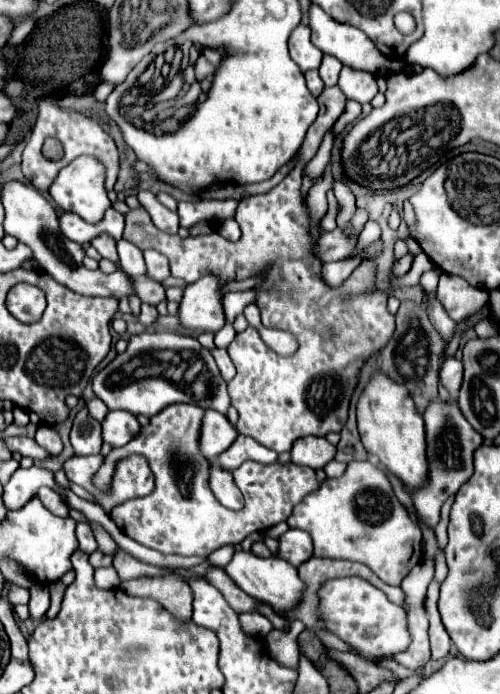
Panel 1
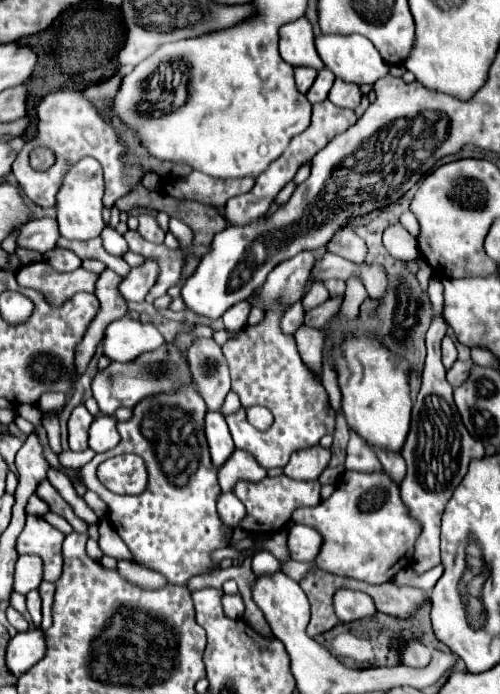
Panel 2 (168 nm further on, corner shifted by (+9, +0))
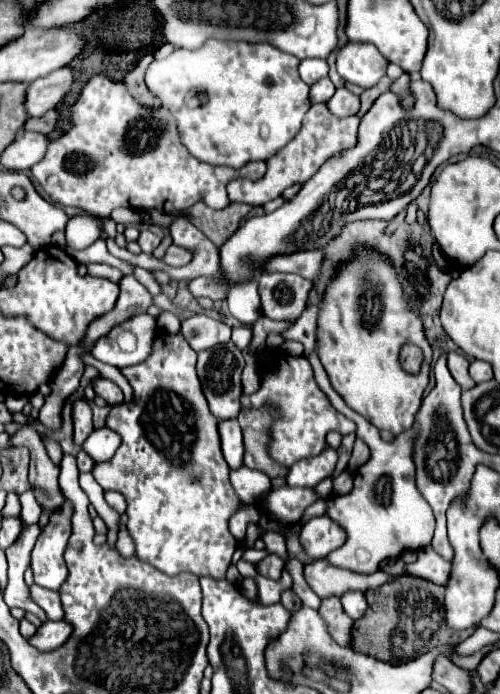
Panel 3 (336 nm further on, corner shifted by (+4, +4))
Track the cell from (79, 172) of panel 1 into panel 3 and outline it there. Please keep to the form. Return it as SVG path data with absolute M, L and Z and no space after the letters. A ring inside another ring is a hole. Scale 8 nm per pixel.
M82 212L68 220L66 224L66 244L74 250L84 250L92 242L96 242L102 234L102 222L100 218Z

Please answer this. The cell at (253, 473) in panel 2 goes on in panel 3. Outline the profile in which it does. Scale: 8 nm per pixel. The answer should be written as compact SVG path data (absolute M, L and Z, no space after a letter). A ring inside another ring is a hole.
M246 464L230 470L230 482L238 498L246 504L256 504L264 496L264 492L270 490L270 478L262 470L248 468Z

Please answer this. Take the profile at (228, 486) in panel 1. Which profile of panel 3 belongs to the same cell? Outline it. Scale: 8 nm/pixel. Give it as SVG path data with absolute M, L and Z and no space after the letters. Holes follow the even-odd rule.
M240 504L238 510L232 514L230 518L230 532L234 534L236 540L242 540L246 536L246 528L250 522L258 522L260 520L260 512L254 506L248 504Z

